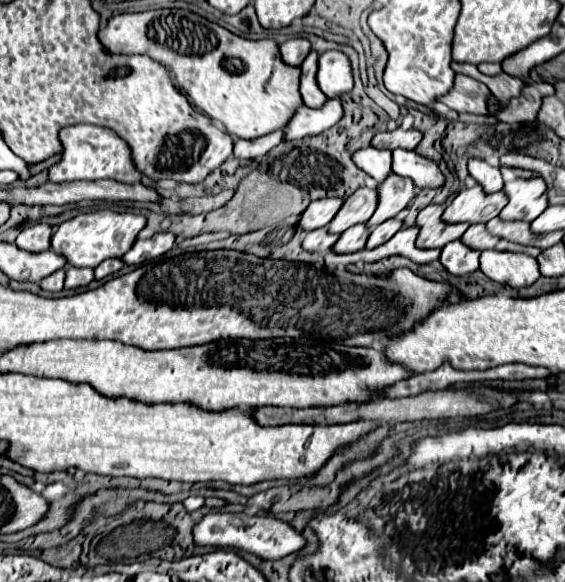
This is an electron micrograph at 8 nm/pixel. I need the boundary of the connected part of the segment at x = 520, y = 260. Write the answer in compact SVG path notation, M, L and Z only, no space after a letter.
M495 249L481 251L481 271L489 279L509 287L529 287L541 277L537 259L525 253L509 253Z

